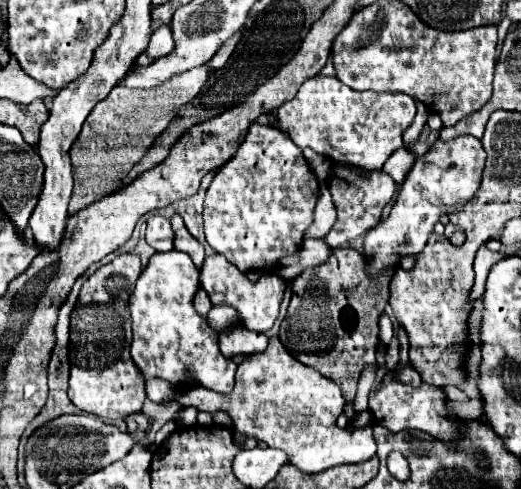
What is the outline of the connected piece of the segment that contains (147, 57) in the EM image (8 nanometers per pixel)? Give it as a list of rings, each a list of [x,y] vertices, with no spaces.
[[[160,25],[152,37],[150,37],[150,45],[146,47],[146,51],[142,51],[138,55],[138,59],[134,61],[134,67],[148,67],[150,63],[154,63],[154,59],[160,59],[164,55],[168,55],[174,49],[174,41],[172,41],[172,31],[168,25]]]

